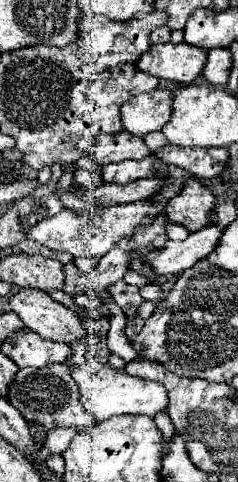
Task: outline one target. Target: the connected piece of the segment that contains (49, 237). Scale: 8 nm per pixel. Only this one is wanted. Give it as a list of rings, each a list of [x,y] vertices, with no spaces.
[[[136,201],[130,205],[114,205],[114,207],[106,207],[102,211],[100,217],[74,217],[74,213],[70,213],[68,209],[56,213],[54,217],[46,217],[40,223],[36,223],[34,227],[28,229],[28,237],[34,239],[36,243],[54,249],[54,251],[66,251],[72,257],[96,257],[100,259],[106,251],[110,251],[118,241],[134,235],[136,227],[146,227],[152,225],[152,221],[158,217],[158,213],[162,213],[162,207],[158,205],[150,205],[144,201]]]

